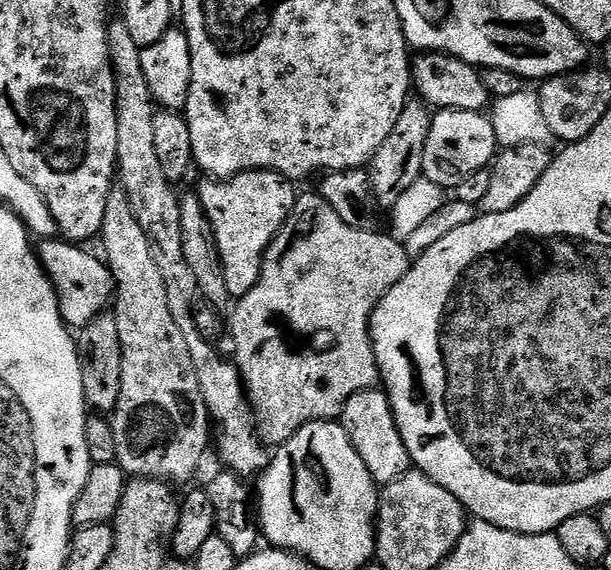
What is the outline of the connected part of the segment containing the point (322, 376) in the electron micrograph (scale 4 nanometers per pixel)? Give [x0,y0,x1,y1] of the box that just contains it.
[230,193,410,445]

